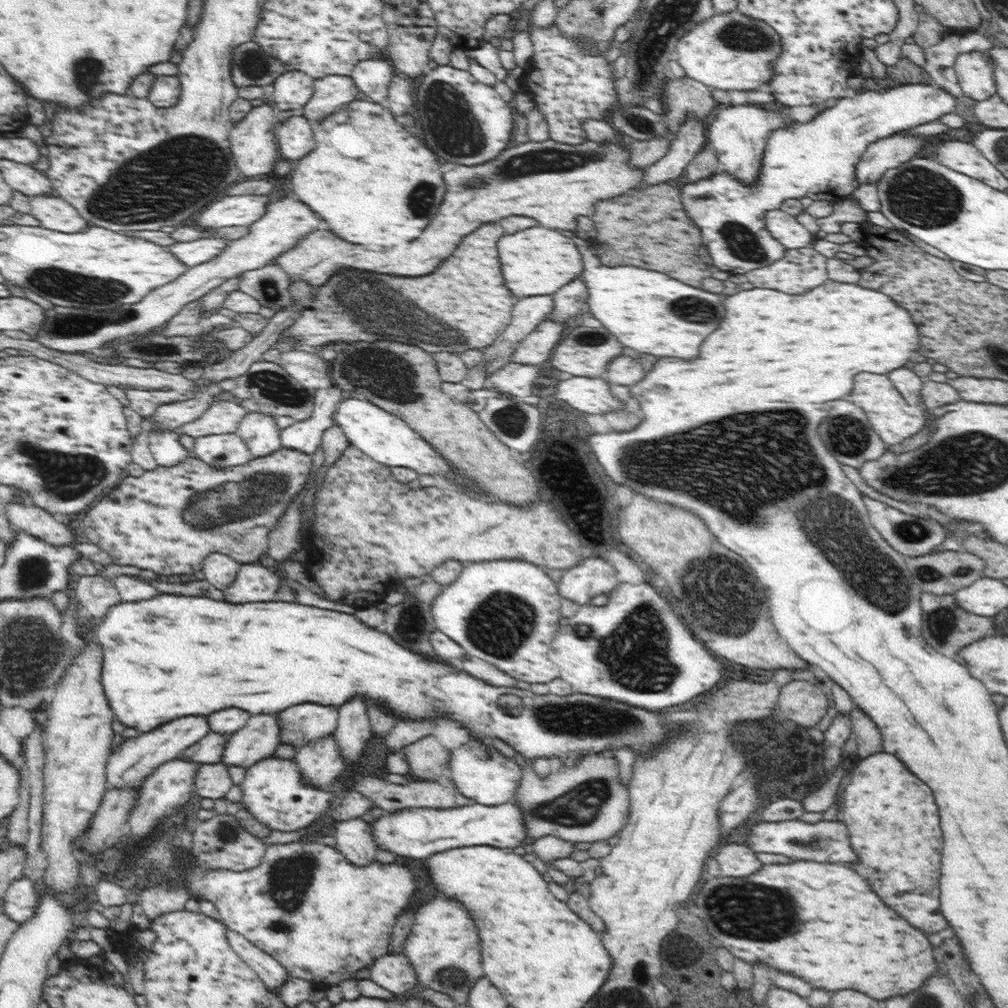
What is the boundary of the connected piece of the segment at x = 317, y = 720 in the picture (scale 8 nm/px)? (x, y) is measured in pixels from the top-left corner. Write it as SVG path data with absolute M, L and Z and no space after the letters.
M300 704L278 714L281 744L298 749L308 742L316 742L335 734L338 710L320 704Z

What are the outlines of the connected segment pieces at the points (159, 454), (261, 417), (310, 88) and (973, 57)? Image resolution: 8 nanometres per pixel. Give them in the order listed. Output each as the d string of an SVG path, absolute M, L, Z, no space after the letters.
M172 430L148 434L149 449L157 466L173 467L189 457L190 451L180 443L179 435L178 431Z
M248 412L240 421L237 434L250 449L252 458L258 458L282 448L280 432L276 418L264 413Z
M288 71L281 74L273 82L274 92L270 100L274 107L278 110L302 110L306 102L312 98L314 94L314 79L302 71Z
M980 51L960 53L953 67L965 96L982 101L997 94L993 60L989 54Z

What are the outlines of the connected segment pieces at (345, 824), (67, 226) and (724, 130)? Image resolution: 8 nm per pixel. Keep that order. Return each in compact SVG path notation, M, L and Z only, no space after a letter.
M359 818L340 821L333 828L337 849L354 866L368 866L376 858L377 844L374 842L371 823Z
M56 195L30 196L30 204L31 216L34 216L40 222L41 228L52 228L52 230L58 230L58 232L80 232L88 226L86 220L80 217L77 208Z
M752 104L721 106L706 123L707 146L716 154L720 170L733 174L745 186L752 186L762 172L767 138L772 132L768 112Z

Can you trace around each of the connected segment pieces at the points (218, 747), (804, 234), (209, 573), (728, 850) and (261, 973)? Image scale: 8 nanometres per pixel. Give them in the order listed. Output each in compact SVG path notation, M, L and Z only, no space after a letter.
M210 731L202 740L185 748L180 758L198 765L221 763L221 756L227 743L224 736L227 735Z
M779 208L768 210L765 226L772 238L776 238L787 249L807 247L815 237L794 216Z
M212 553L207 555L206 560L203 560L203 566L204 578L218 590L226 590L234 582L243 564L234 560L230 555Z
M727 843L713 853L716 858L720 875L730 877L747 877L757 871L763 864L756 857L756 853L748 845Z
M227 928L226 936L236 954L262 979L269 990L275 990L277 994L279 986L290 977L285 968L242 934Z

